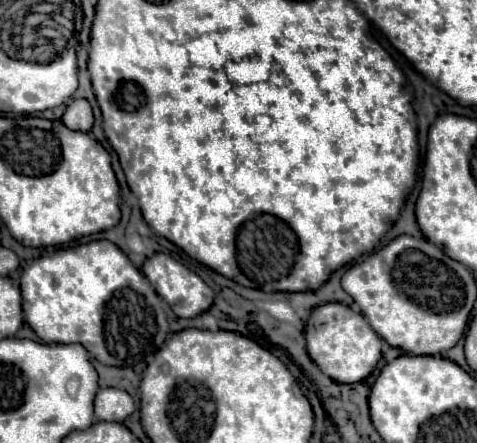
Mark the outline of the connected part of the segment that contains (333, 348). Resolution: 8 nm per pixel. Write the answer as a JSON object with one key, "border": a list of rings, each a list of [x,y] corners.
{"border":[[[328,302],[314,308],[306,320],[306,348],[310,358],[326,376],[344,384],[364,380],[376,368],[382,356],[380,338],[370,328],[368,320],[340,302]]]}

